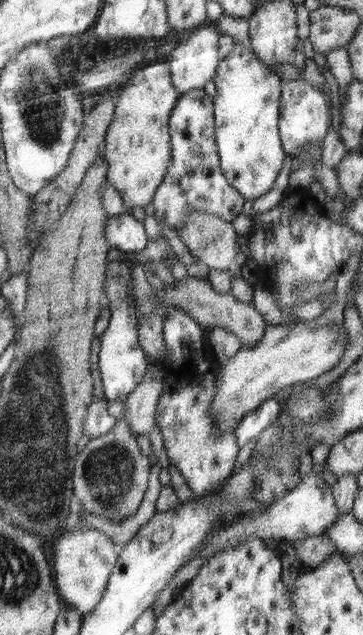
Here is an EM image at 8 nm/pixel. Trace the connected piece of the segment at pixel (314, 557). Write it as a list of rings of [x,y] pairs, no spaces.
[[[312,536],[293,542],[297,556],[303,566],[312,567],[313,570],[325,563],[325,560],[335,555],[335,551],[341,552],[329,537]]]

